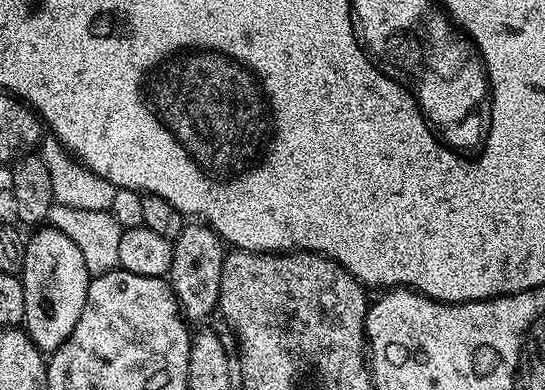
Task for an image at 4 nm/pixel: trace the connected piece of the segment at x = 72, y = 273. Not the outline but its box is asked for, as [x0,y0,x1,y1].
[21,227,92,355]

